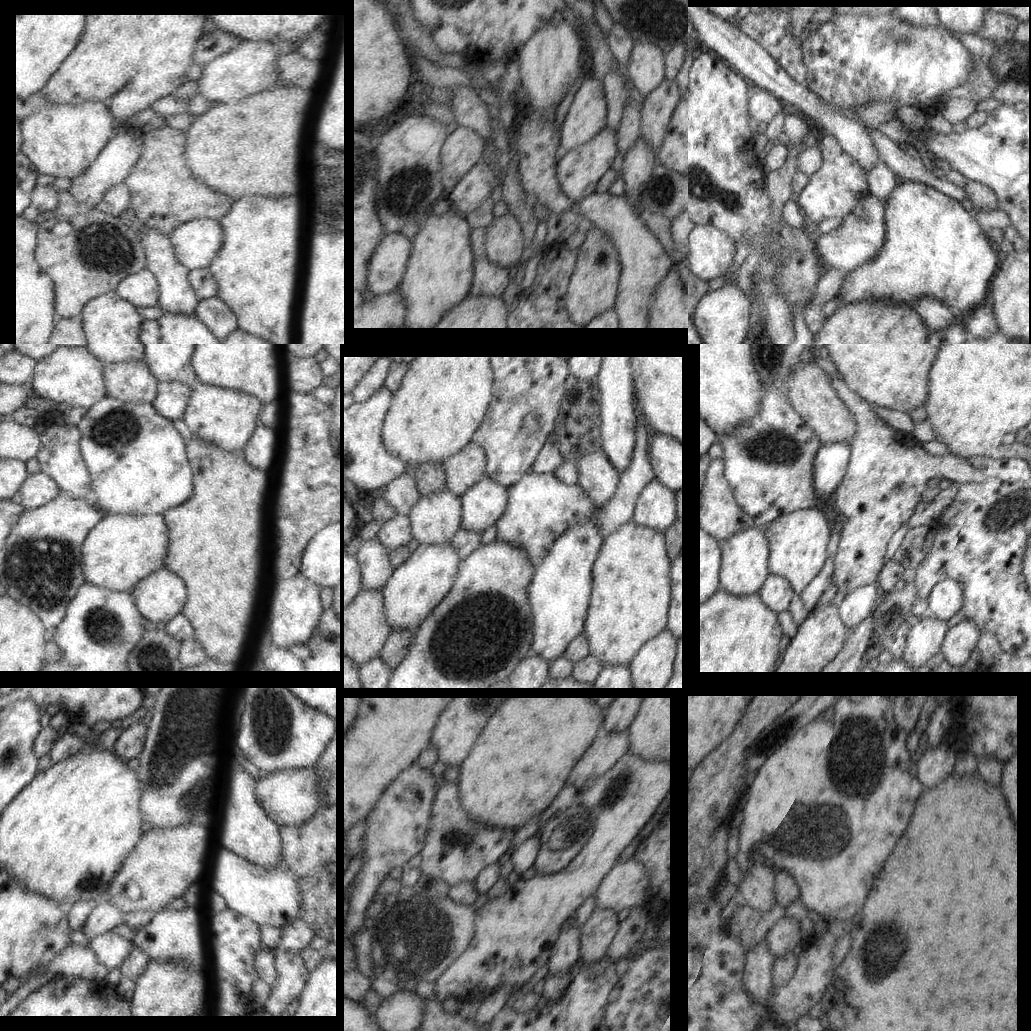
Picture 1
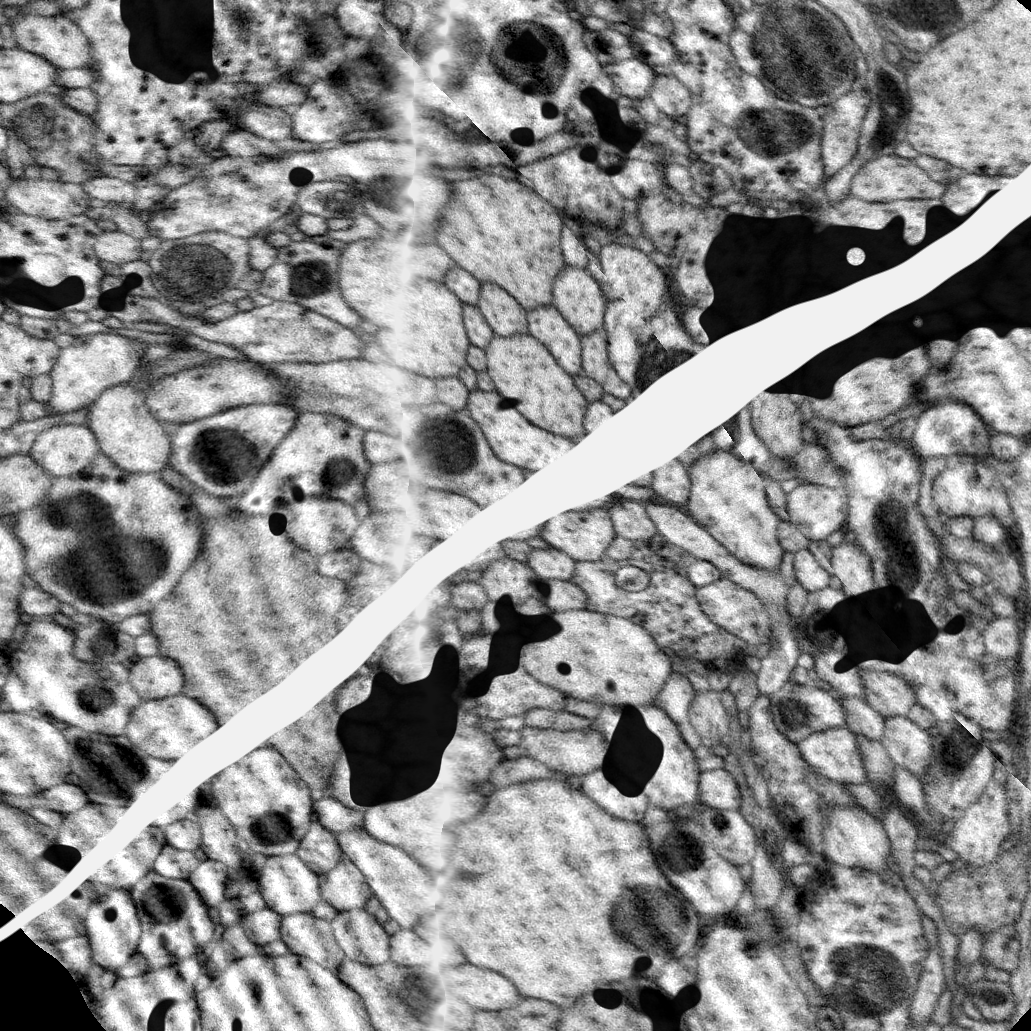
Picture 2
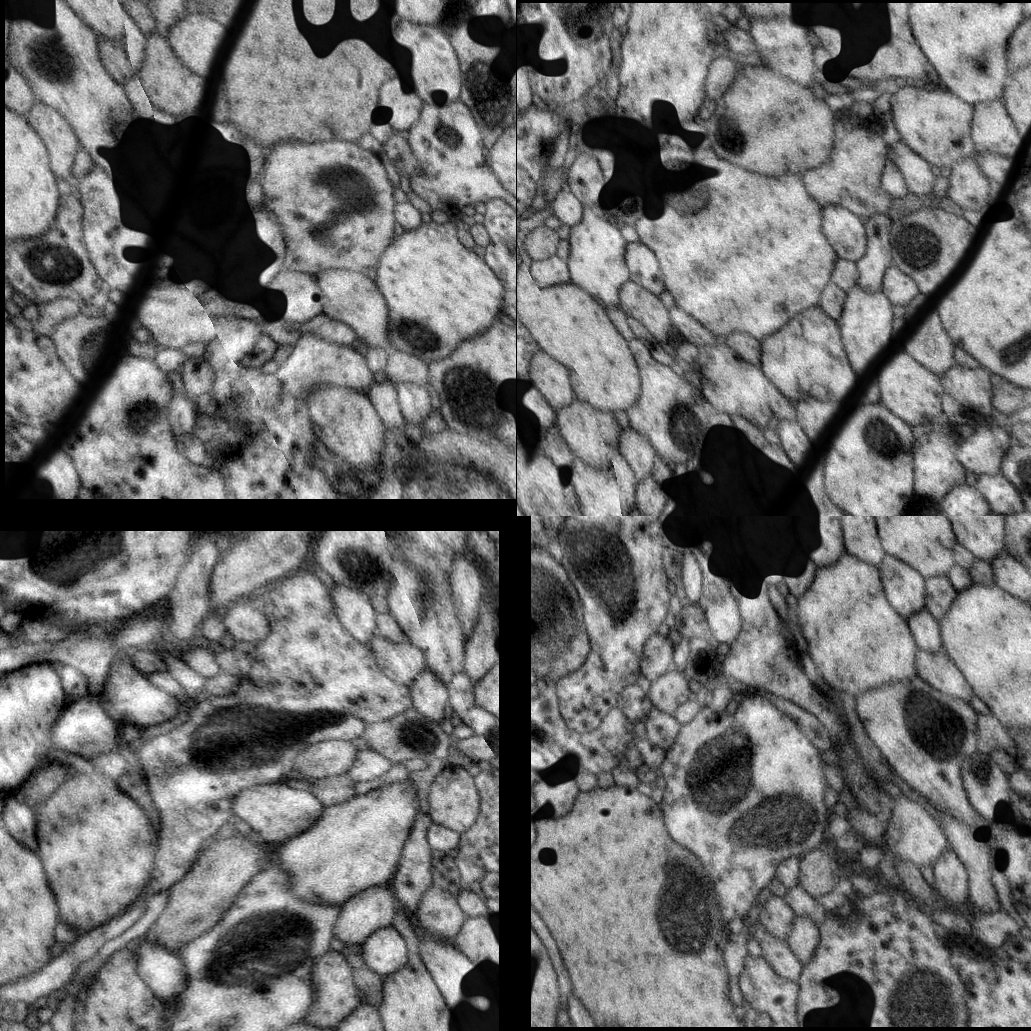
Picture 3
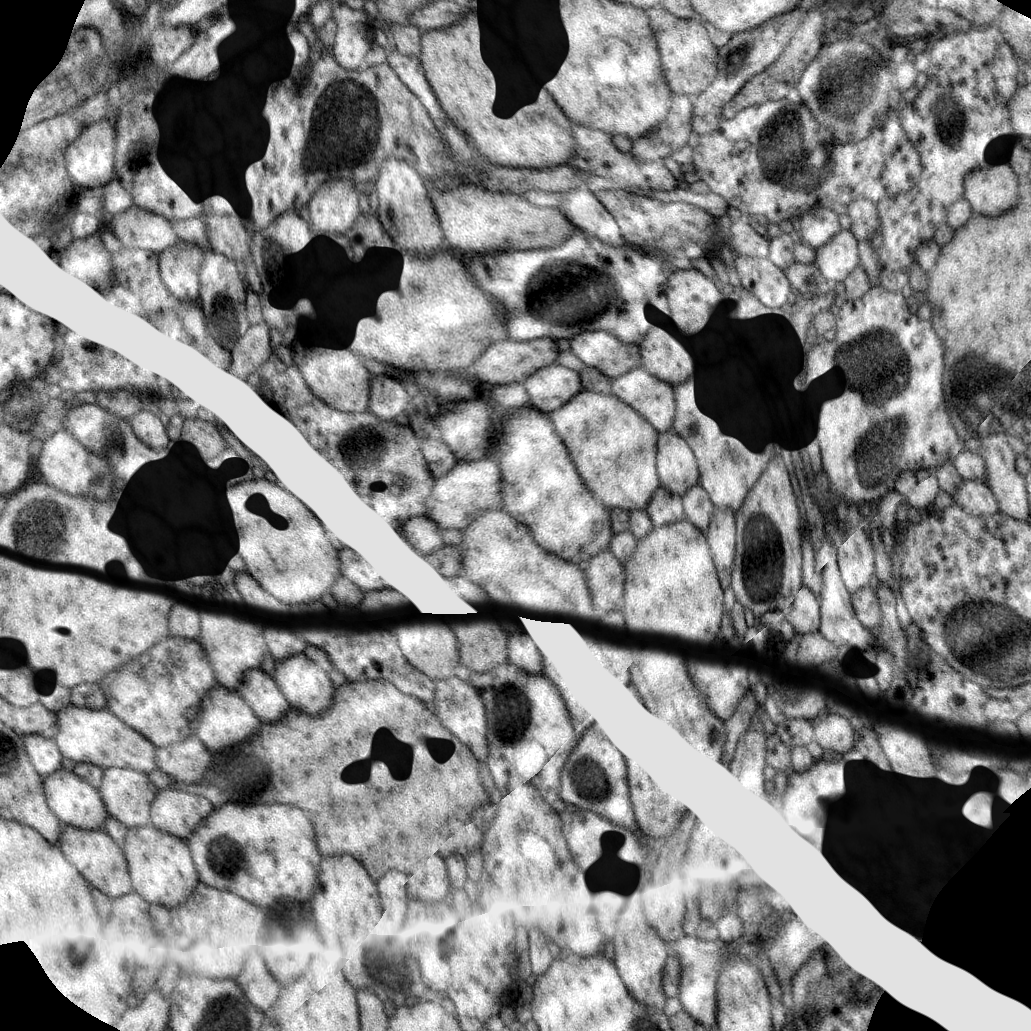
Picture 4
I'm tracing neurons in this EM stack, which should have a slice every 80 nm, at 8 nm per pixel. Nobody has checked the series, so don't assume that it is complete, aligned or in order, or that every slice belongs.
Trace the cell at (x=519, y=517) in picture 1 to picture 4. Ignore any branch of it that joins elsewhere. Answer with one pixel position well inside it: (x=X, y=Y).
(x=464, y=494)

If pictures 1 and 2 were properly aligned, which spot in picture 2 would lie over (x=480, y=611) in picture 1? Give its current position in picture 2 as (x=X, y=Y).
(x=461, y=461)

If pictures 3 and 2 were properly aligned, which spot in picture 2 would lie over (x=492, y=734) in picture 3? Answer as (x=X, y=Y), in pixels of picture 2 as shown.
(x=812, y=716)

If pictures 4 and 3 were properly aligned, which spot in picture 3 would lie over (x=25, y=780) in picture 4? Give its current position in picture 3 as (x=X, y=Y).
(x=930, y=275)

